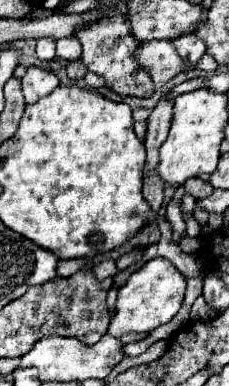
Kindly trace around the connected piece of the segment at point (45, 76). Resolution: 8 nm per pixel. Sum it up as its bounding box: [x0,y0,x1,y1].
[22,67,60,103]

